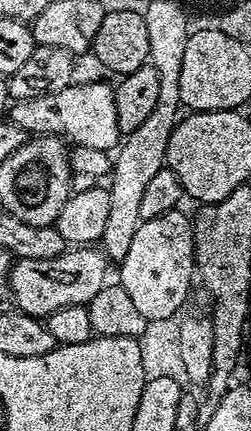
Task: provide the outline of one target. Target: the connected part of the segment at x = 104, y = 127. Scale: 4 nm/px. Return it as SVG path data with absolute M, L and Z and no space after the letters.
M72 82L65 90L45 94L31 100L27 116L31 116L31 134L58 136L72 145L93 147L110 153L120 143L115 88L110 84L79 84Z

